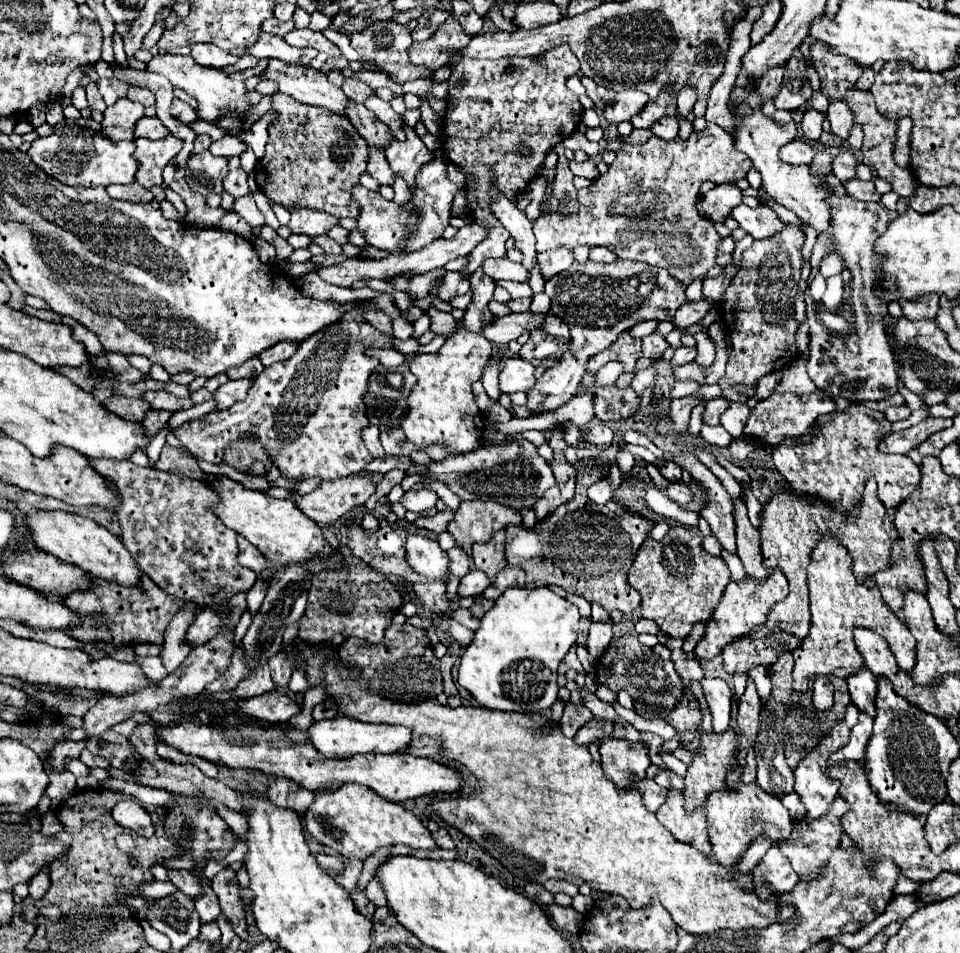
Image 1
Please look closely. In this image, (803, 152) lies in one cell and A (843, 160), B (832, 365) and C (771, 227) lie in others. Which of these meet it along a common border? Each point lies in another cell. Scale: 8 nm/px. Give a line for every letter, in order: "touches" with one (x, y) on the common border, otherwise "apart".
A: apart
B: touches (813, 157)
C: apart

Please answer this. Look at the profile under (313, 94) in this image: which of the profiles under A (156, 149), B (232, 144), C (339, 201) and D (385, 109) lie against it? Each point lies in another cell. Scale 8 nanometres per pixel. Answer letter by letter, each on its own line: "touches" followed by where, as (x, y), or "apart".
A: apart
B: apart
C: touches (310, 104)
D: apart

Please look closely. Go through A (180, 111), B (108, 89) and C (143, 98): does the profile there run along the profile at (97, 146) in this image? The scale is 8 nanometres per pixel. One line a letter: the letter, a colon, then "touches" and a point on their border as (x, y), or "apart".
A: apart
B: apart
C: apart

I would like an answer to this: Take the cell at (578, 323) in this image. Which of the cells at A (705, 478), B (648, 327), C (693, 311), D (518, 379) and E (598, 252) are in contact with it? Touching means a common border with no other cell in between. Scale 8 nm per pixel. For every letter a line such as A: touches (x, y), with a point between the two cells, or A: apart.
A: apart
B: touches (643, 321)
C: touches (678, 310)
D: touches (532, 388)
E: touches (602, 263)

